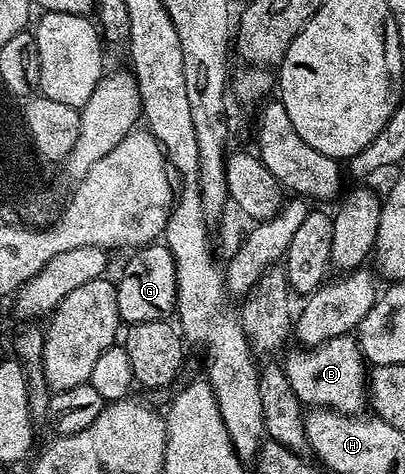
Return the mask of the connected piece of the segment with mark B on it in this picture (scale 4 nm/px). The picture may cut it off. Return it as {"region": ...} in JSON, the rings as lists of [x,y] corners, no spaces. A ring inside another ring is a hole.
{"region":[[[348,334],[329,338],[322,344],[311,347],[295,346],[295,349],[281,360],[289,386],[304,406],[332,408],[334,412],[359,414],[369,404],[369,365],[359,349],[359,341]]]}

